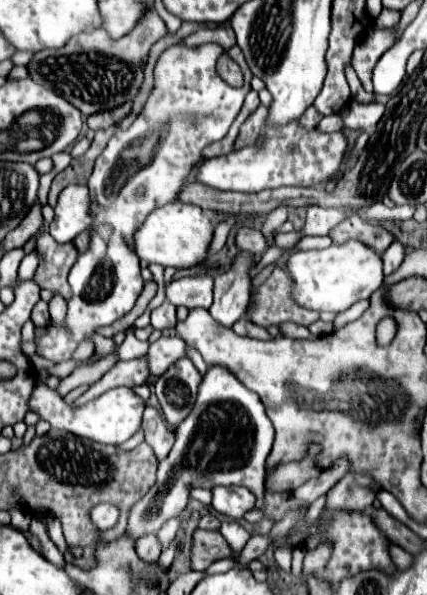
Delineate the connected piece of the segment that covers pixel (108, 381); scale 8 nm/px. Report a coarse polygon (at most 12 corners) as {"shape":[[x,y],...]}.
{"shape":[[147,355],[117,361],[75,405],[113,387],[135,387],[149,379]]}

